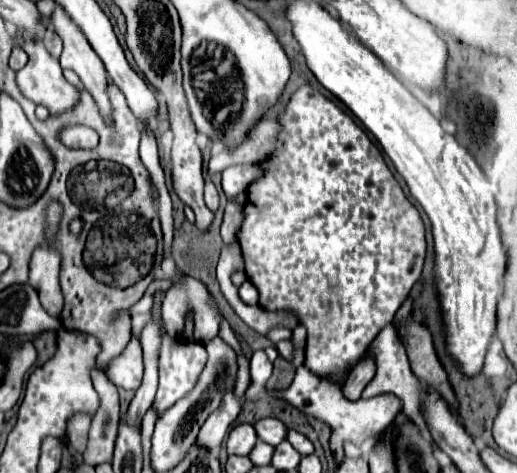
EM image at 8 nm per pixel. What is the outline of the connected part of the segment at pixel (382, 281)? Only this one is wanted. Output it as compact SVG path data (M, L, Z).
M300 87L290 101L286 103L284 111L278 115L278 125L284 135L282 143L278 149L262 159L264 175L256 177L248 185L248 199L244 203L244 219L238 229L238 243L244 253L246 261L246 277L254 283L254 287L260 293L260 307L266 311L290 311L300 325L306 327L308 337L306 337L306 363L308 369L318 375L320 379L326 379L330 383L336 383L340 389L344 387L352 367L358 363L362 353L370 347L370 343L376 339L376 335L392 323L398 307L406 301L410 289L420 277L422 265L424 265L424 253L426 253L426 237L424 237L424 223L420 219L420 213L416 207L406 199L402 189L398 187L394 175L390 173L388 165L384 163L382 153L378 147L370 141L370 137L354 123L354 119L344 113L336 103L332 103L328 97L318 93L312 87Z

